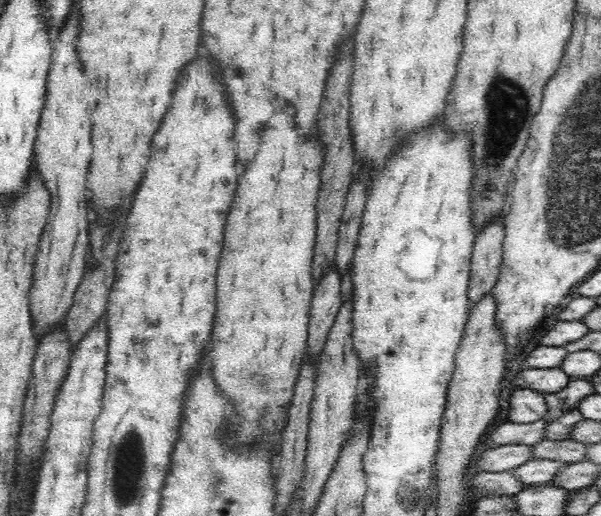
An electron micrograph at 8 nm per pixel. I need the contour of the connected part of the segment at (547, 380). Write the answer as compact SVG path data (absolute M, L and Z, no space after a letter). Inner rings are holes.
M527 368L520 371L512 384L518 389L532 389L533 391L546 393L558 393L568 386L571 378L562 371L562 368L534 369Z

